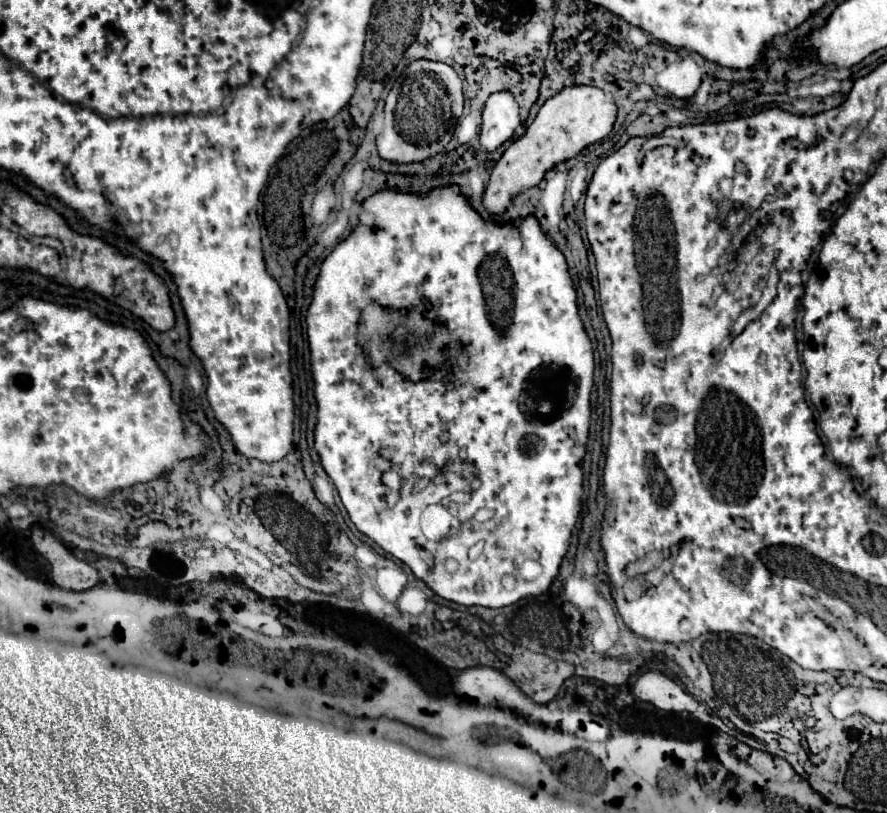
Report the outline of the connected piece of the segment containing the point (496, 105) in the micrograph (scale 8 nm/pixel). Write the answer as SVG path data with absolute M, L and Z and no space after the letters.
M509 90L495 92L487 98L483 108L483 126L481 126L481 146L483 150L495 150L505 140L509 140L515 128L521 124L519 106L515 96Z

